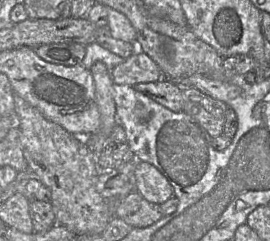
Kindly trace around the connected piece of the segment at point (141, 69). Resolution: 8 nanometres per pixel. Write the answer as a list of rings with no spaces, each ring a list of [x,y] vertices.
[[[134,53],[111,70],[114,84],[134,86],[165,79],[159,66],[146,53]]]

